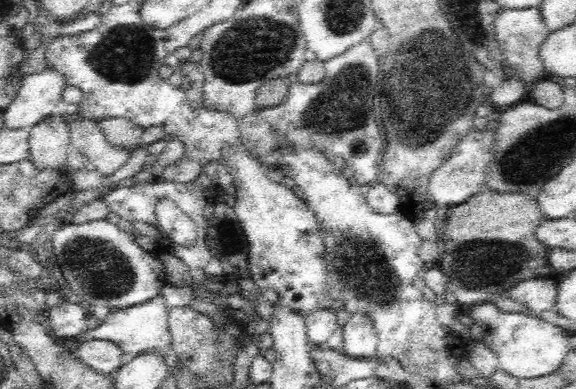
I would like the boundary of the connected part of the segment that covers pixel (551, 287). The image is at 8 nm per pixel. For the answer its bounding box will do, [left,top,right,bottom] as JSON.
[504,278,558,315]

